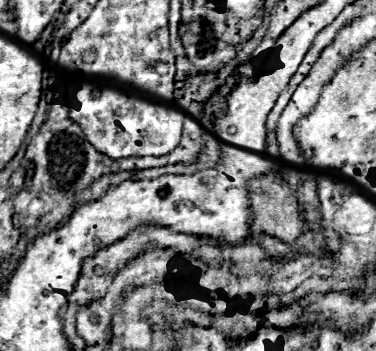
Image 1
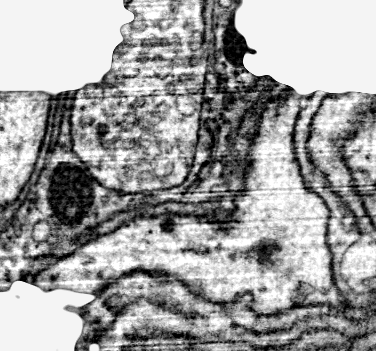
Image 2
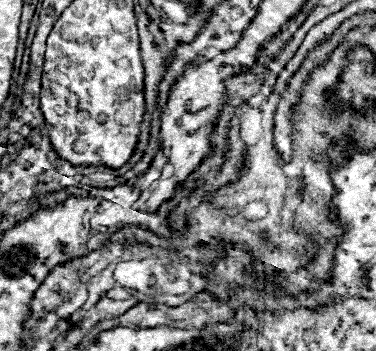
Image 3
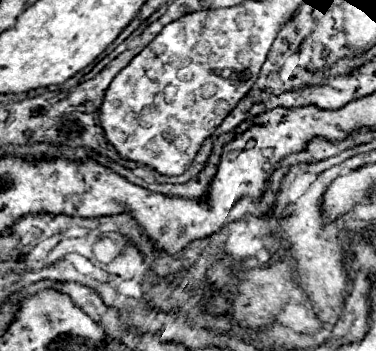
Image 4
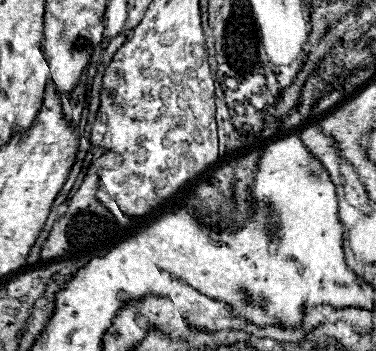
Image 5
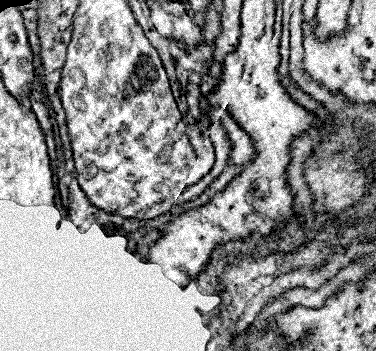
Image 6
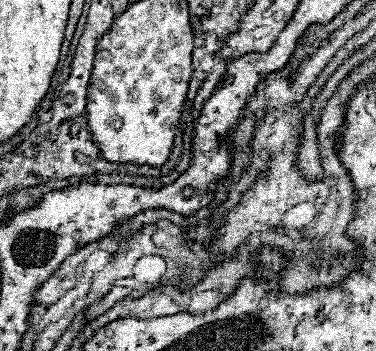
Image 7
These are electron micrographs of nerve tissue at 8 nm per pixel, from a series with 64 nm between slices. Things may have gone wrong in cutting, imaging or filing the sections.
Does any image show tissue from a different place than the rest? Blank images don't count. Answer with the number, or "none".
none

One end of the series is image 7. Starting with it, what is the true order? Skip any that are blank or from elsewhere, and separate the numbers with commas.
7, 3, 4, 6, 1, 2, 5

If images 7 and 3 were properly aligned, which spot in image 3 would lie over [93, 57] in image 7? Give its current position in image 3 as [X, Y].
[47, 53]

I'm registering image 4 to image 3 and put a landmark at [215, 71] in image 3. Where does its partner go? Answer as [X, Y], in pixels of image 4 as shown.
[299, 112]

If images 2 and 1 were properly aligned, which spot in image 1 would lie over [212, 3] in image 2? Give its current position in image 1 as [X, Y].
[178, 7]

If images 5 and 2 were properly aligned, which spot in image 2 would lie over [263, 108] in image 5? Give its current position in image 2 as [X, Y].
[253, 98]

